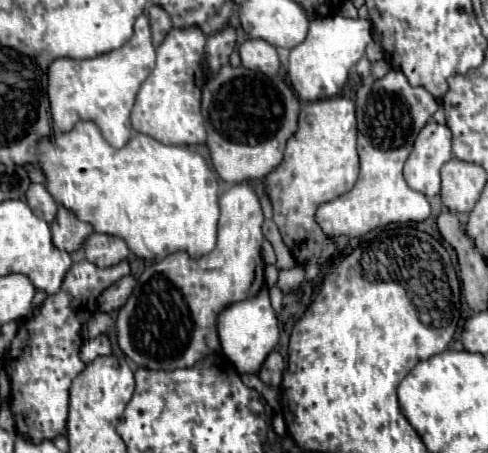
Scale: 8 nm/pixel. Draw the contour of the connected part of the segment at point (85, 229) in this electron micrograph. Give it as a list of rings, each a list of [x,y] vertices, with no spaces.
[[[60,208],[56,220],[52,222],[52,242],[56,248],[66,250],[68,254],[80,250],[92,232],[94,228],[88,222],[78,220],[66,208]]]

